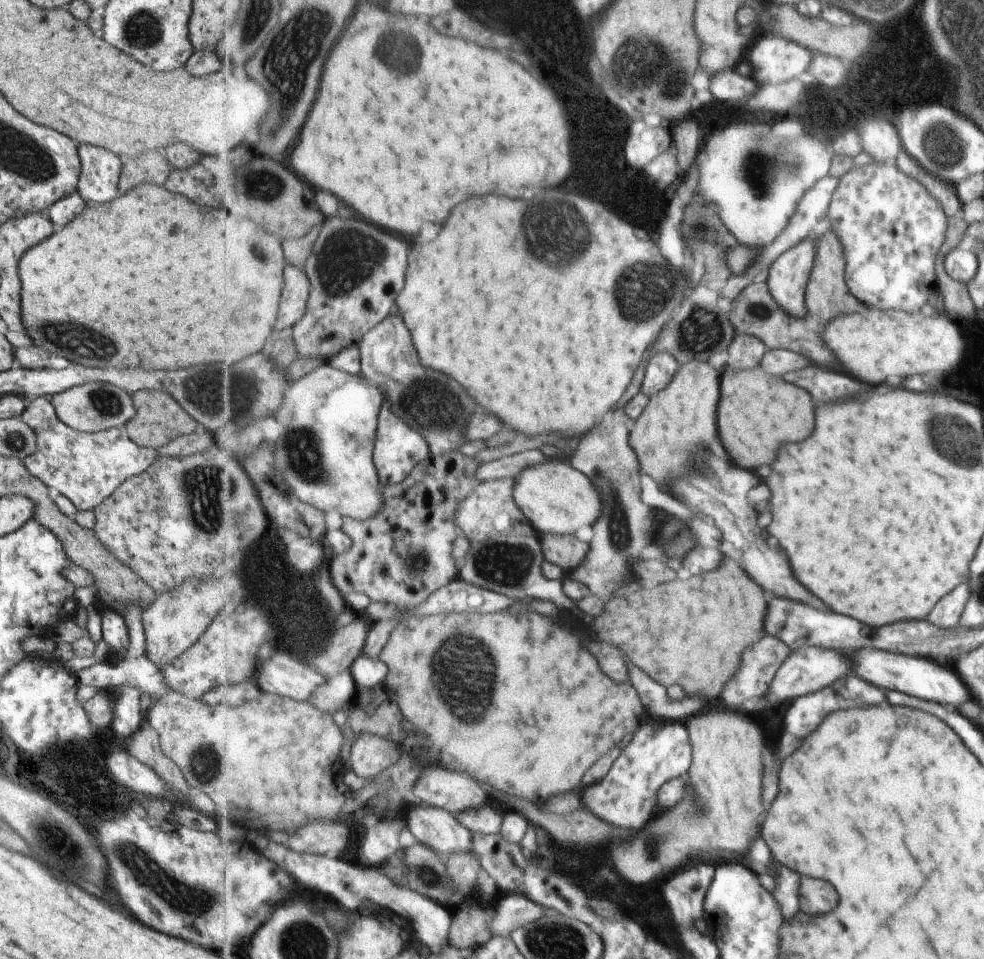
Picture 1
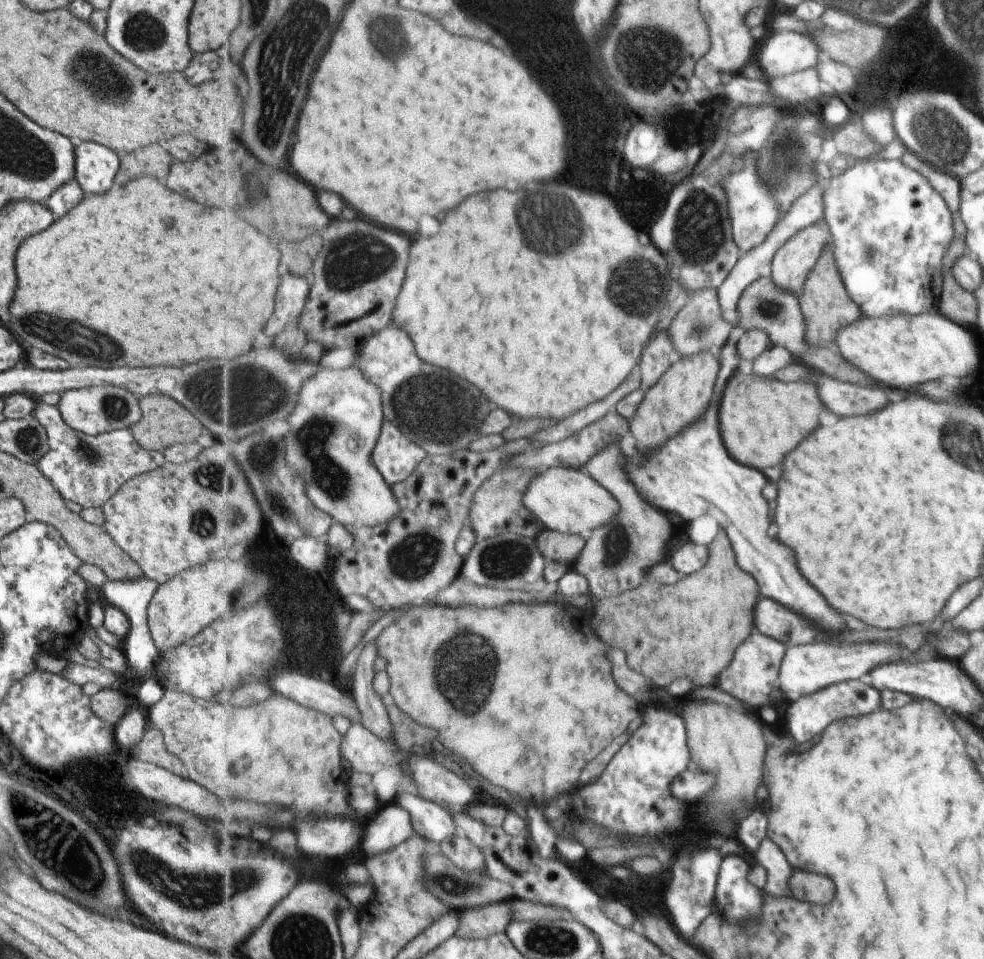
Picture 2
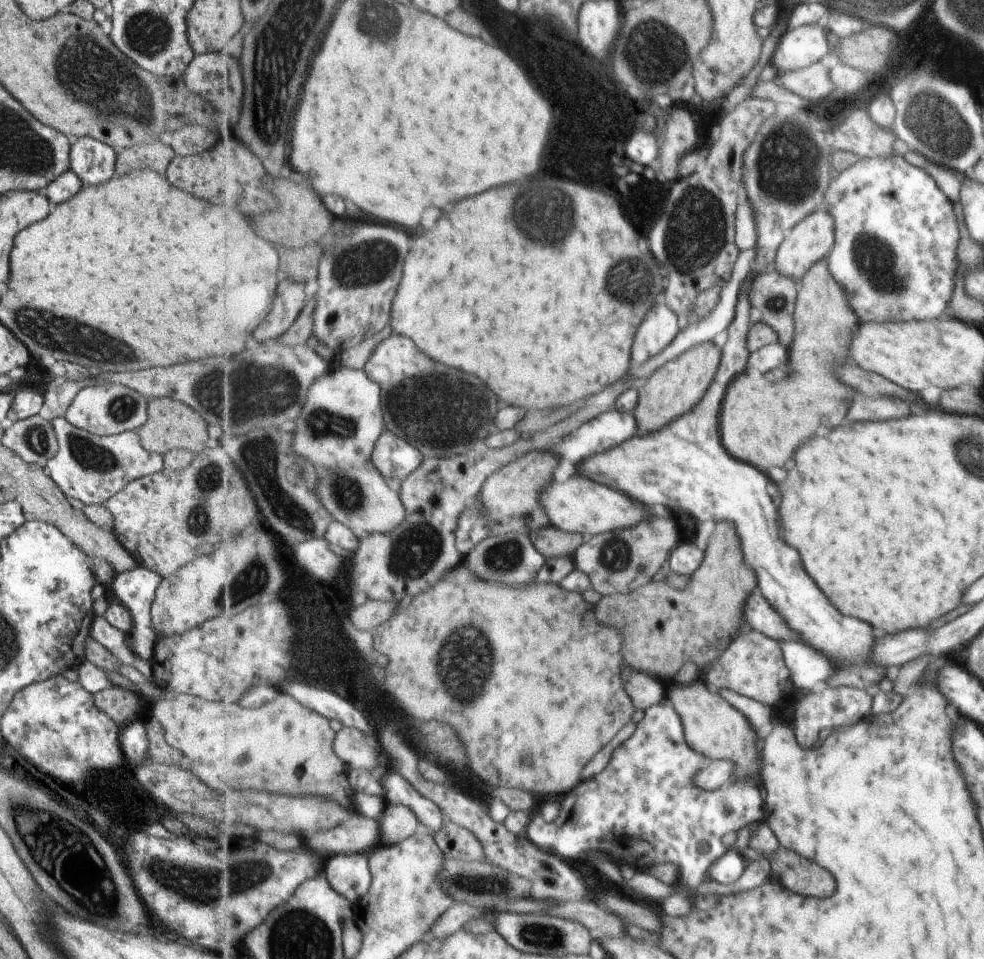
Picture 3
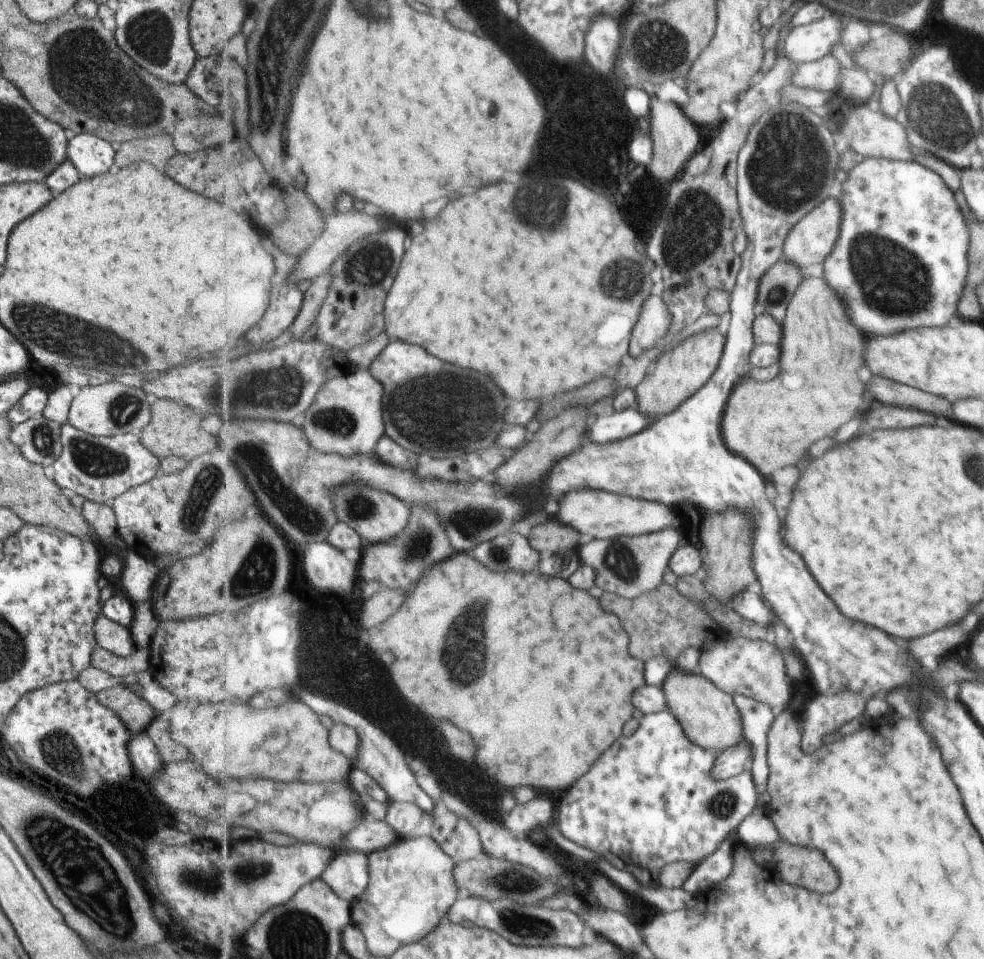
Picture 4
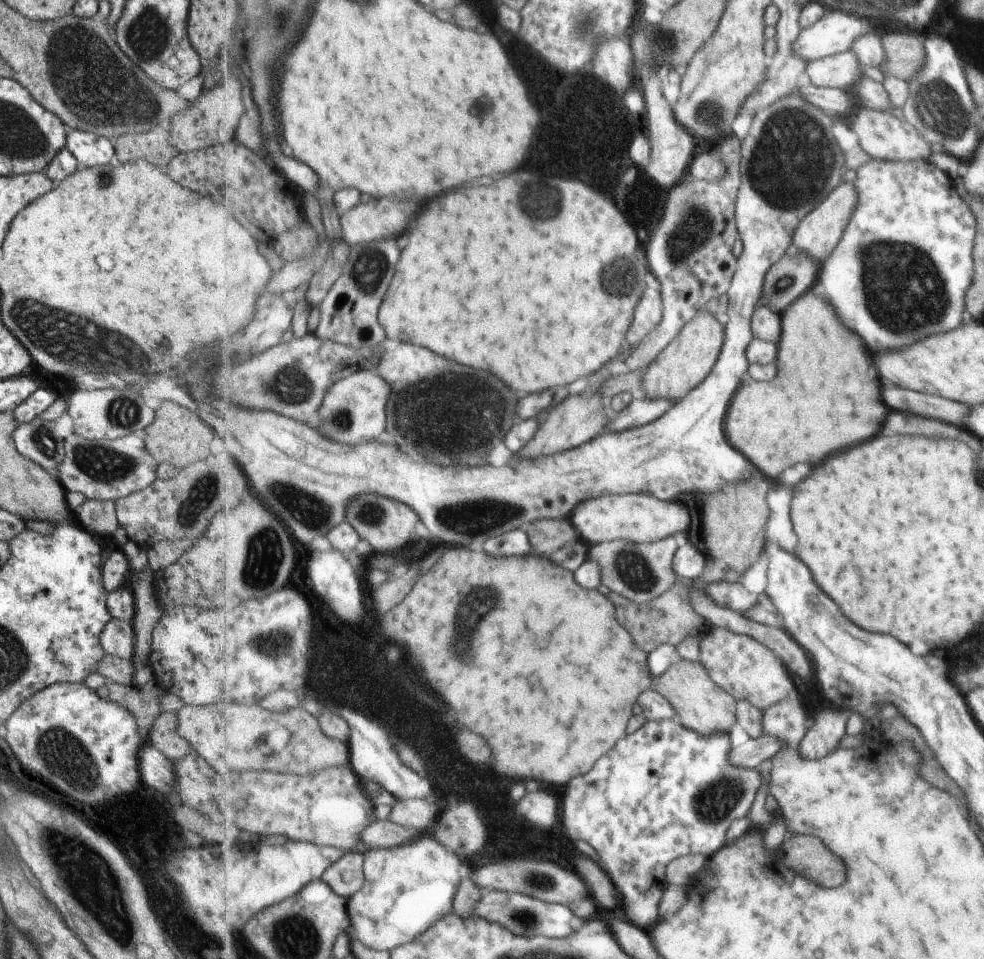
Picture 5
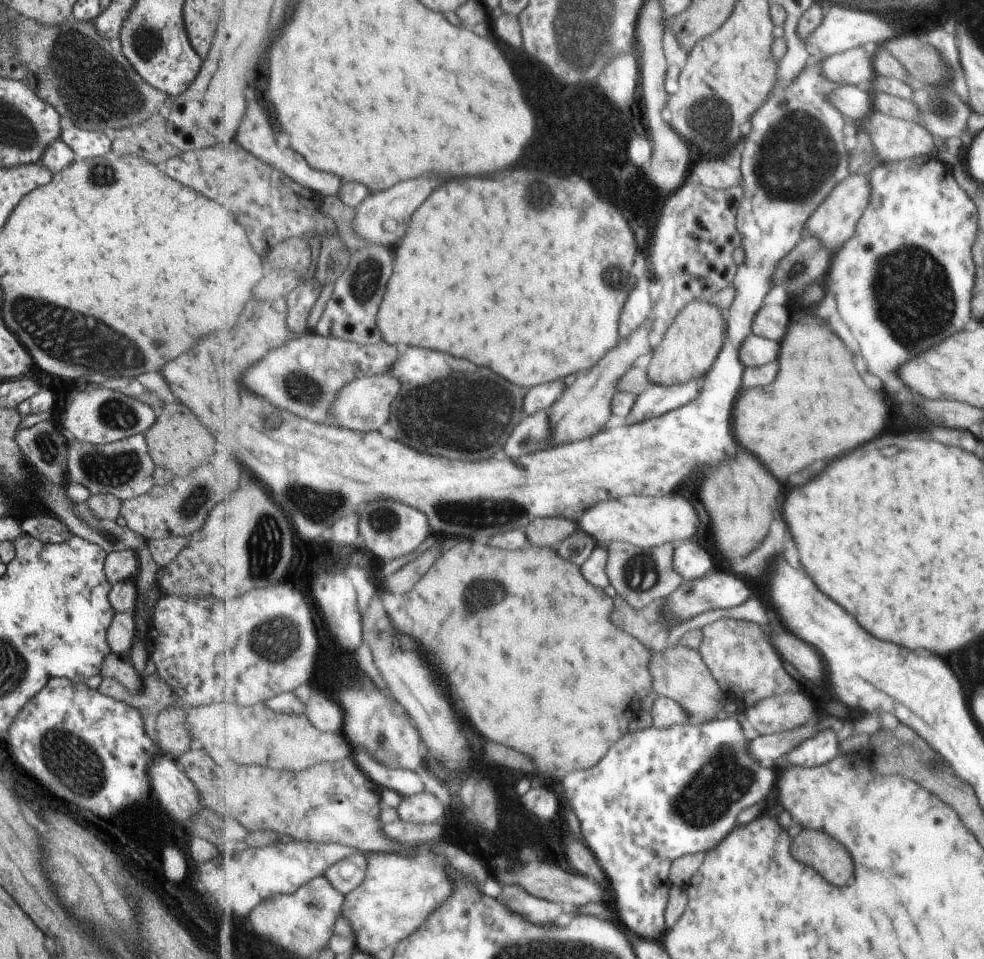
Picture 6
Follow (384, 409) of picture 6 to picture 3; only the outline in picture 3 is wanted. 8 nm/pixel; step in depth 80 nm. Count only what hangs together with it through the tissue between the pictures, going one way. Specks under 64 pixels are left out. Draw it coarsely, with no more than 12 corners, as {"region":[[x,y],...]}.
{"region":[[364,369],[319,376],[294,421],[317,498],[358,538],[405,522],[373,465],[386,423]]}

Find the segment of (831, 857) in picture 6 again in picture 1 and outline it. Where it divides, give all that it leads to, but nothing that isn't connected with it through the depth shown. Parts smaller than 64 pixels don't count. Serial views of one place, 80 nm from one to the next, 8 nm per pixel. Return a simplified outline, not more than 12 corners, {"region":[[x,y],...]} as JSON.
{"region":[[802,876],[805,914],[825,914],[839,904],[835,886]]}

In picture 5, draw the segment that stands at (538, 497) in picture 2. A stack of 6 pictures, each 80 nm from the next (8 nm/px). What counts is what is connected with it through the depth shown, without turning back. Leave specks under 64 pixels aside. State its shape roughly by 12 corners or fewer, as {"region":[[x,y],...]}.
{"region":[[586,500],[571,522],[591,546],[691,535],[681,502]]}

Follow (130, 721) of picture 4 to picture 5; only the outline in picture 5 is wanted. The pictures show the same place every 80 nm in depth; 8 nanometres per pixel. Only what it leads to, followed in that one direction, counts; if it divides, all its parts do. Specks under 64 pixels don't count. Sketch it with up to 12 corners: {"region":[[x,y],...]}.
{"region":[[107,680],[94,690],[129,711],[143,742],[150,740],[161,711],[163,690],[153,680],[150,692]]}

